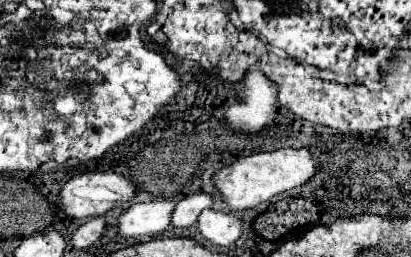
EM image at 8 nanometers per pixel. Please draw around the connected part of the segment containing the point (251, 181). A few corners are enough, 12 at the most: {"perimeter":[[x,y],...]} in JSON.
{"perimeter":[[308,149],[260,151],[222,167],[212,185],[244,211],[304,185]]}

